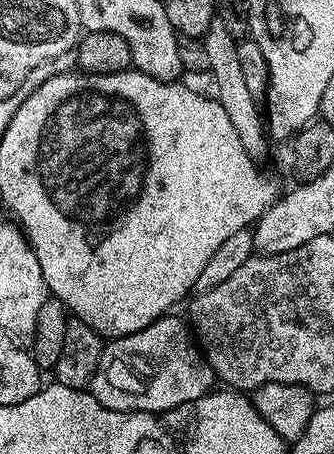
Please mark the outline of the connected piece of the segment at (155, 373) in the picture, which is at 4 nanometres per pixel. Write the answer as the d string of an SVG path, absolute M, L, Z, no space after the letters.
M173 316L160 317L155 323L143 327L143 331L112 338L102 348L95 375L91 375L87 389L104 409L120 413L165 413L207 395L214 388L214 371L205 360L205 354L201 352L190 326L182 318L181 322Z

